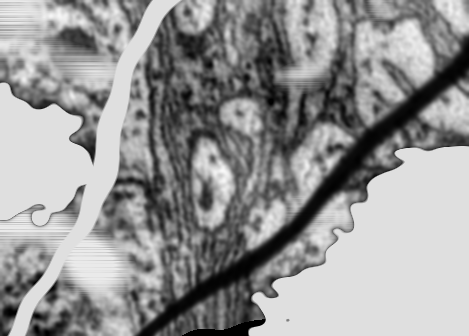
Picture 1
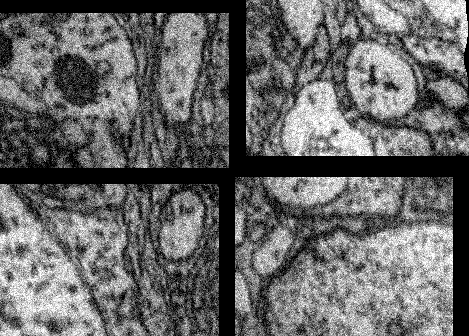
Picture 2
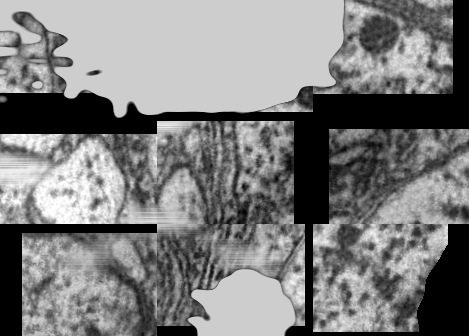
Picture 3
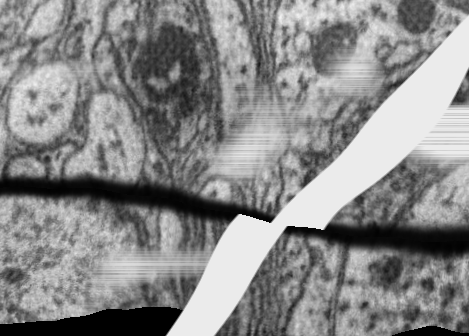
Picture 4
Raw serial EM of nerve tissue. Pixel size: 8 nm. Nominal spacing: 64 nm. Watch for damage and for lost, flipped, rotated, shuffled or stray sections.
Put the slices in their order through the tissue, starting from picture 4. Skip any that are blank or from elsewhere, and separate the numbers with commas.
4, 2, 3, 1

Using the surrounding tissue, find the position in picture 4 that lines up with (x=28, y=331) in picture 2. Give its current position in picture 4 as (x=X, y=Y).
(x=413, y=269)

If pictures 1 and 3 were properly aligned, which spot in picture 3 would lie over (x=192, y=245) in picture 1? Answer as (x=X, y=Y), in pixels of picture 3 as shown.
(x=214, y=241)

